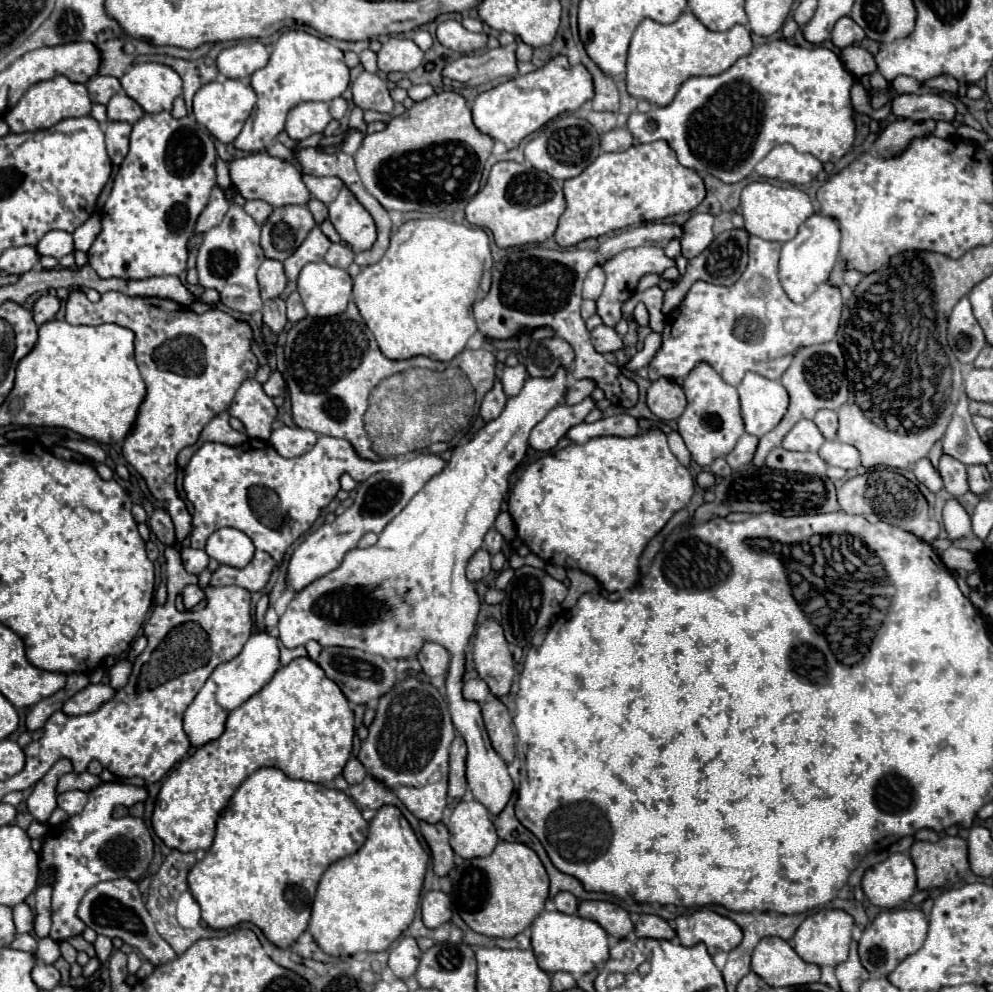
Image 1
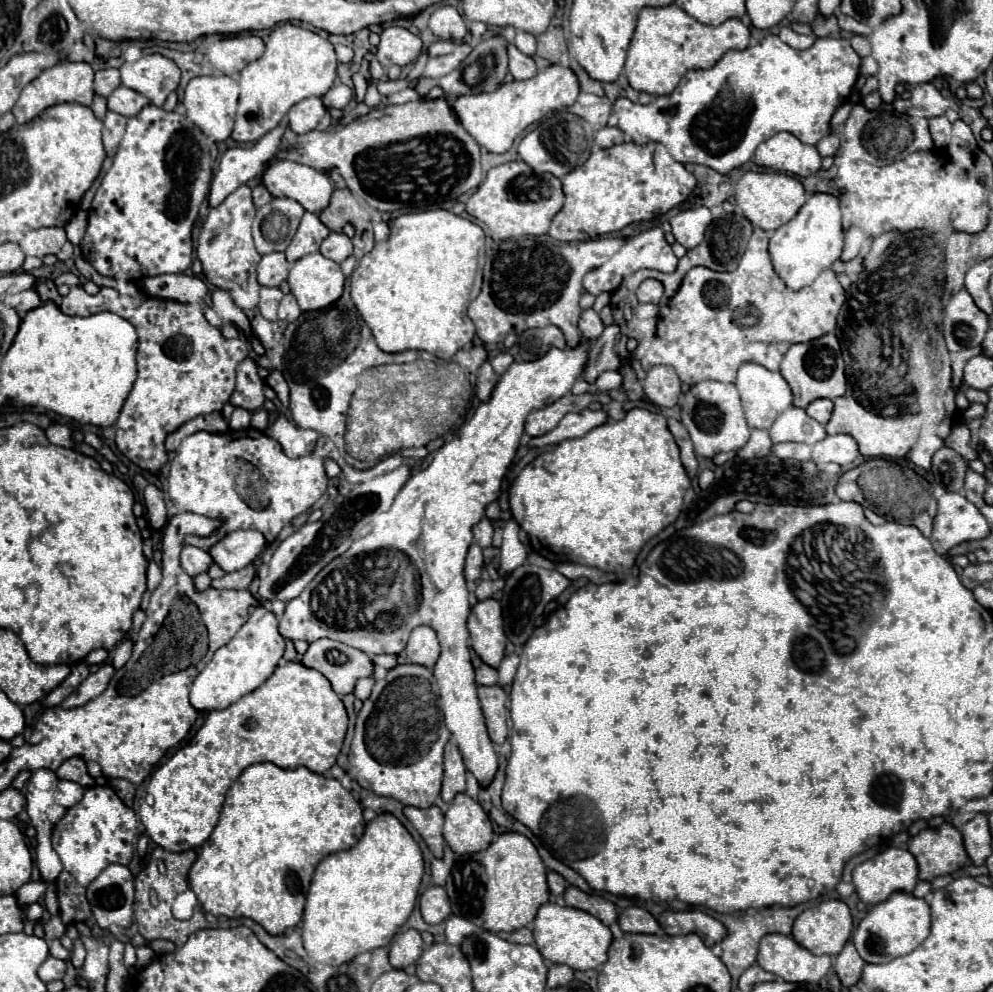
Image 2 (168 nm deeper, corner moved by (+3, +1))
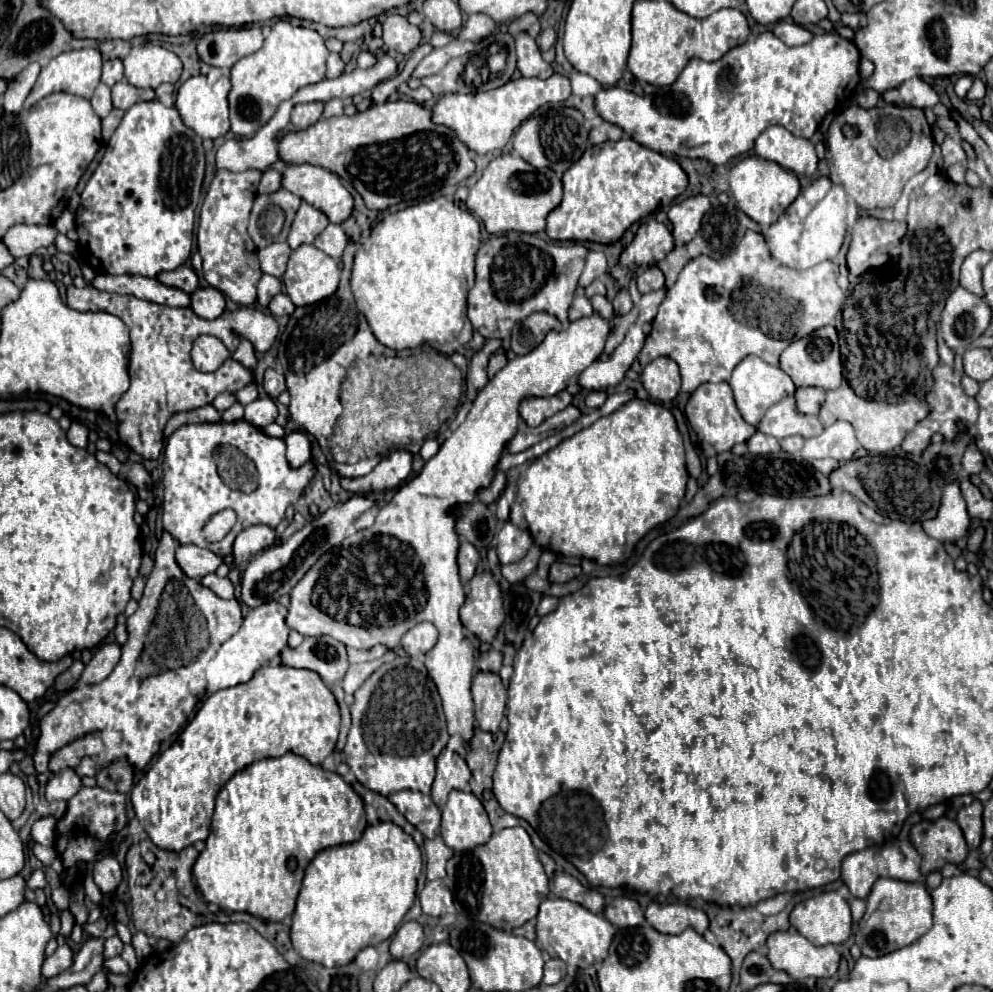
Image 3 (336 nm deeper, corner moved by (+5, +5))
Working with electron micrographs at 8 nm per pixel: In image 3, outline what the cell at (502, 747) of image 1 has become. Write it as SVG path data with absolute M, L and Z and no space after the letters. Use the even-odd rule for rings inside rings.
M478 671L472 679L472 699L476 725L484 731L496 733L506 709L506 687L500 675Z

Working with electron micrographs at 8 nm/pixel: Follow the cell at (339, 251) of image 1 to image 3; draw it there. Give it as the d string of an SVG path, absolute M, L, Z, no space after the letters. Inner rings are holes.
M330 223L330 225L314 239L314 245L316 245L320 251L328 253L328 255L330 255L332 259L336 259L336 261L342 257L346 243L348 243L348 237L346 237L342 225L336 225L336 223Z

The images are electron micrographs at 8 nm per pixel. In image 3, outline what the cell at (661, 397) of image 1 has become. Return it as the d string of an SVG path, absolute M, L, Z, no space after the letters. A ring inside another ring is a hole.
M656 357L642 371L642 385L654 401L670 403L680 391L678 365L670 357Z

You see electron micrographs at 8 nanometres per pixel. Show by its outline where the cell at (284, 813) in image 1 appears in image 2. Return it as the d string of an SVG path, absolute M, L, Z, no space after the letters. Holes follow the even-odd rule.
M256 763L230 787L222 817L192 865L188 881L206 913L216 917L248 917L262 925L270 935L282 935L302 921L306 895L318 863L330 853L354 847L362 833L362 807L340 781L312 773L304 767L280 769L272 763Z

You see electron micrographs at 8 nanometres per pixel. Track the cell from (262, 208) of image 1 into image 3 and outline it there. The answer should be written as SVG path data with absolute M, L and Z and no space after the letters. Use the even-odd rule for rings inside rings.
M268 169L268 171L264 171L264 175L262 175L258 193L274 193L274 191L278 191L280 187L282 187L282 171L278 171L278 169Z

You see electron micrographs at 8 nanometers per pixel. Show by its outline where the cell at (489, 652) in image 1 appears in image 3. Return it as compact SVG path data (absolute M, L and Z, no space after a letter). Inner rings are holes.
M490 571L470 579L470 593L460 607L460 621L482 641L490 643L506 619L502 591Z

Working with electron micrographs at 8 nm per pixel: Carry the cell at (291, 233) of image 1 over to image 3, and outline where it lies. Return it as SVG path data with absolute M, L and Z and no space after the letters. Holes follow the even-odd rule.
M278 189L268 195L258 195L254 199L248 235L252 237L258 249L274 241L286 241L290 223L296 215L296 209L300 207L300 201L302 199L298 195L286 189Z

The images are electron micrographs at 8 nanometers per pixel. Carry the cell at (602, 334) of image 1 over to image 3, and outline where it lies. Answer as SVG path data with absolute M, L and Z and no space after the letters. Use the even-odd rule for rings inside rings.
M576 293L576 295L574 295L574 301L572 301L570 309L568 309L568 319L570 319L570 321L576 321L576 319L588 317L588 315L592 315L592 313L594 313L594 309L592 309L590 299L588 299L584 293Z

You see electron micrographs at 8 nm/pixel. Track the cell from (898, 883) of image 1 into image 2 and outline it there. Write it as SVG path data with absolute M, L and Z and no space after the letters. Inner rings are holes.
M888 847L882 853L878 853L874 859L864 861L854 869L854 885L856 893L864 903L876 905L892 897L894 893L912 893L912 889L918 883L918 867L910 851L898 849L898 847Z

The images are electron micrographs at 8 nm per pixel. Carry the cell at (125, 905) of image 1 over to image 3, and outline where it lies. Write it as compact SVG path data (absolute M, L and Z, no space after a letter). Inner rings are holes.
M112 855L100 857L92 865L92 875L94 875L94 883L100 887L100 891L104 895L112 895L116 891L116 887L120 885L120 879L122 879L120 865Z

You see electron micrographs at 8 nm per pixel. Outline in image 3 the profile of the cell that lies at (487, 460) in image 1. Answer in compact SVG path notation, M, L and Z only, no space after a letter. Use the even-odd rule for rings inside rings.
M592 313L590 317L580 317L572 321L562 331L550 331L544 341L536 349L532 349L532 353L508 361L478 393L466 421L452 433L450 439L440 445L440 451L430 461L426 461L424 469L404 487L400 487L394 493L392 501L376 513L374 525L348 535L338 547L326 551L294 585L286 625L300 635L330 635L346 647L354 649L370 649L374 645L386 645L388 649L392 649L392 621L398 621L402 615L406 615L404 621L430 621L438 629L438 643L426 653L424 665L442 697L448 733L460 733L462 739L468 741L468 737L472 737L474 733L474 705L470 695L470 683L474 675L474 647L464 635L464 627L458 617L466 595L458 577L458 537L454 533L452 505L472 501L478 489L490 485L504 445L516 433L520 419L520 401L526 397L550 397L560 393L568 385L578 383L580 373L600 357L610 331L610 321L600 317L598 313Z

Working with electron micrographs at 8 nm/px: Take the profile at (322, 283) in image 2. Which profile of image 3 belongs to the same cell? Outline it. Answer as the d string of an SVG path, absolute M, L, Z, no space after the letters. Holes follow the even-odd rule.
M300 245L294 249L282 277L288 297L298 307L330 297L336 291L338 281L338 263L314 245Z

